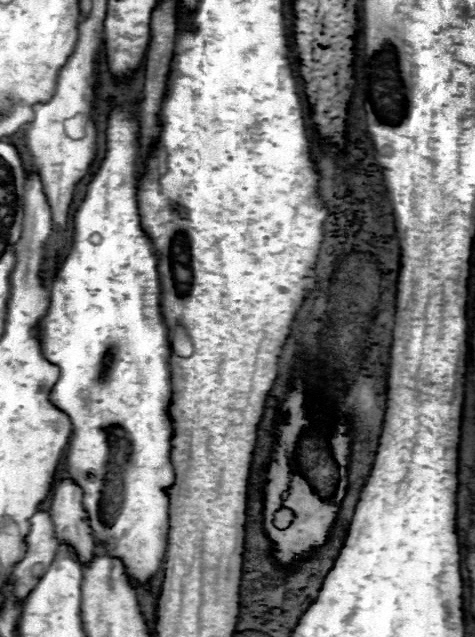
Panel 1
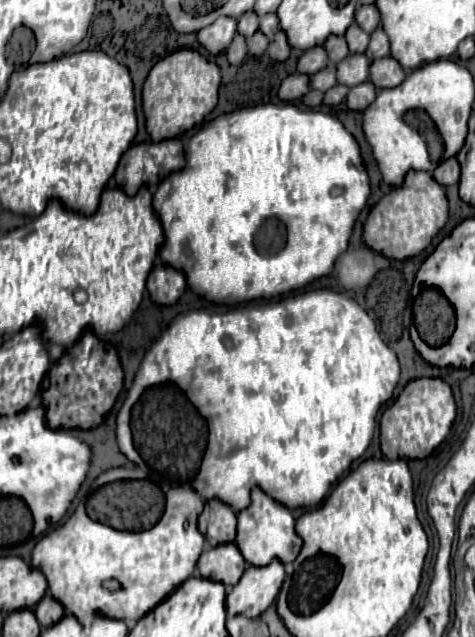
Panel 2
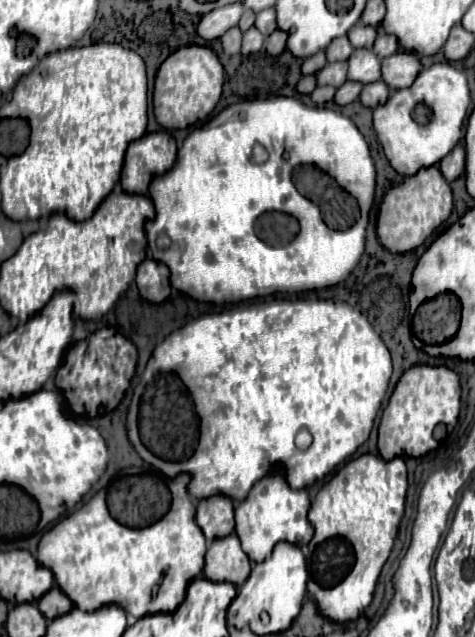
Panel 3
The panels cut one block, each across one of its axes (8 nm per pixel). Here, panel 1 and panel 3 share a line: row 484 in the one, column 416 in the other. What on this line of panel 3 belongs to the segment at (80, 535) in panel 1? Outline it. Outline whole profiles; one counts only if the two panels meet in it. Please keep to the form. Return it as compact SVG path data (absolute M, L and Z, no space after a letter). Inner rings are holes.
M398 52L382 60L382 80L392 90L410 88L410 84L416 80L420 70L422 70L422 64L418 56L410 52Z

